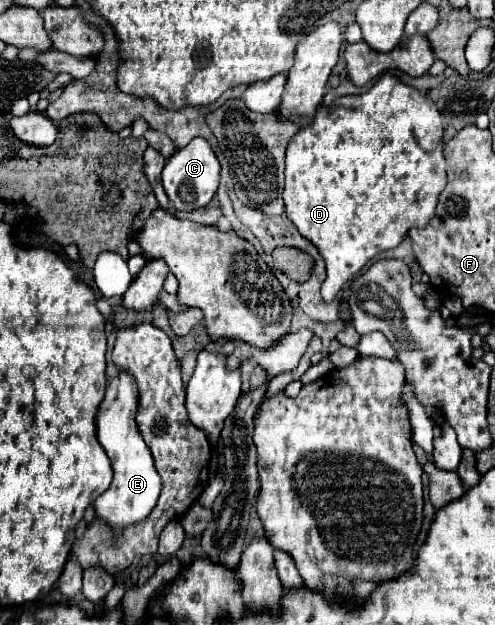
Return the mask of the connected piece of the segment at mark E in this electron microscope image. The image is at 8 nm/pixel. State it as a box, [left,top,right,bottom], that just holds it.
[94,372,162,530]

